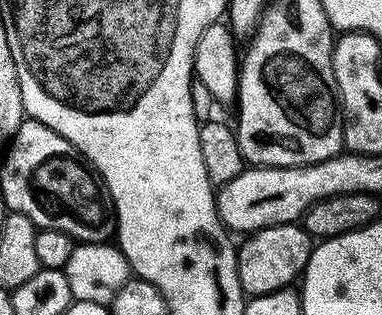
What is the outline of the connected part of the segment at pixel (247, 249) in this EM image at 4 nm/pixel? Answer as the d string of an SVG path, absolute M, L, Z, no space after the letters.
M280 224L252 233L245 245L240 245L237 253L239 282L246 297L266 296L293 288L304 277L305 267L311 262L315 241L304 227L297 224Z

